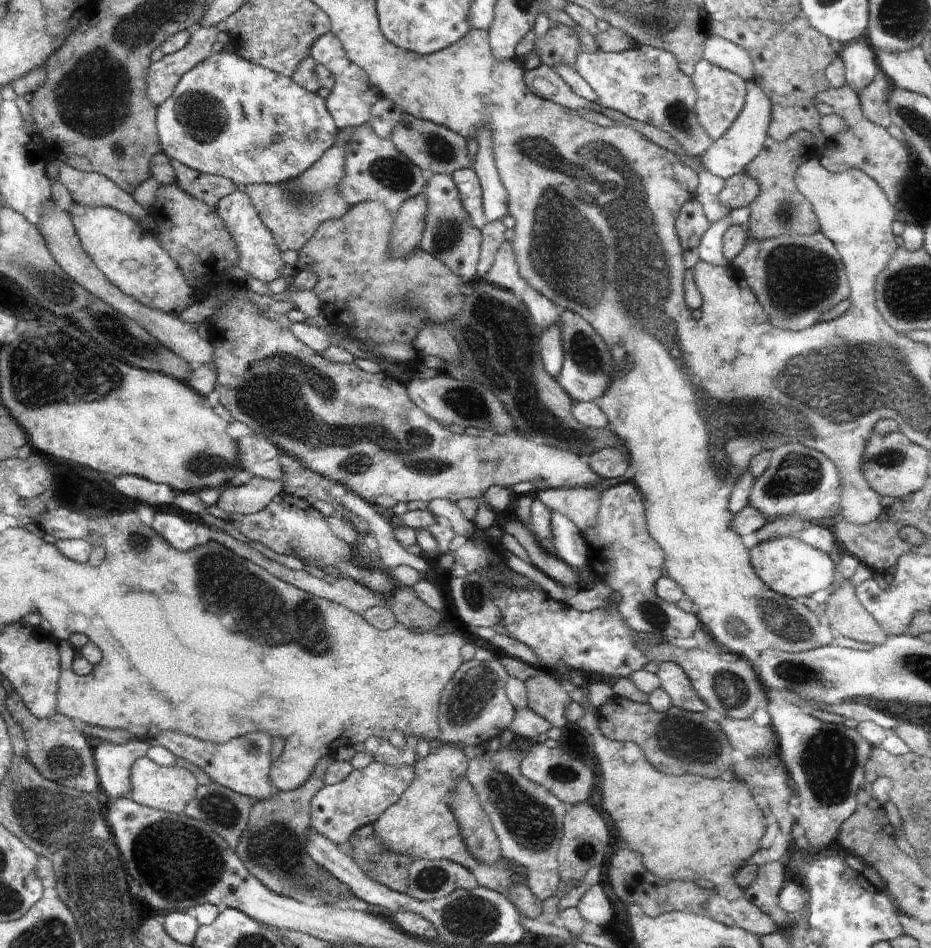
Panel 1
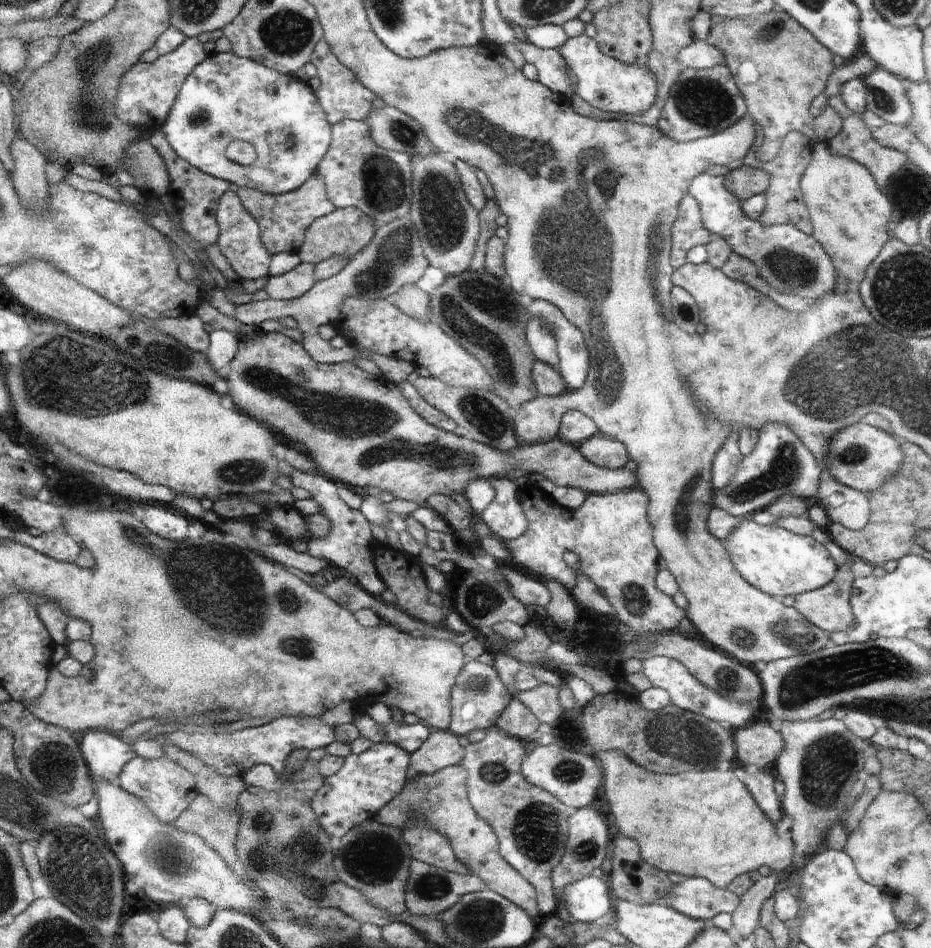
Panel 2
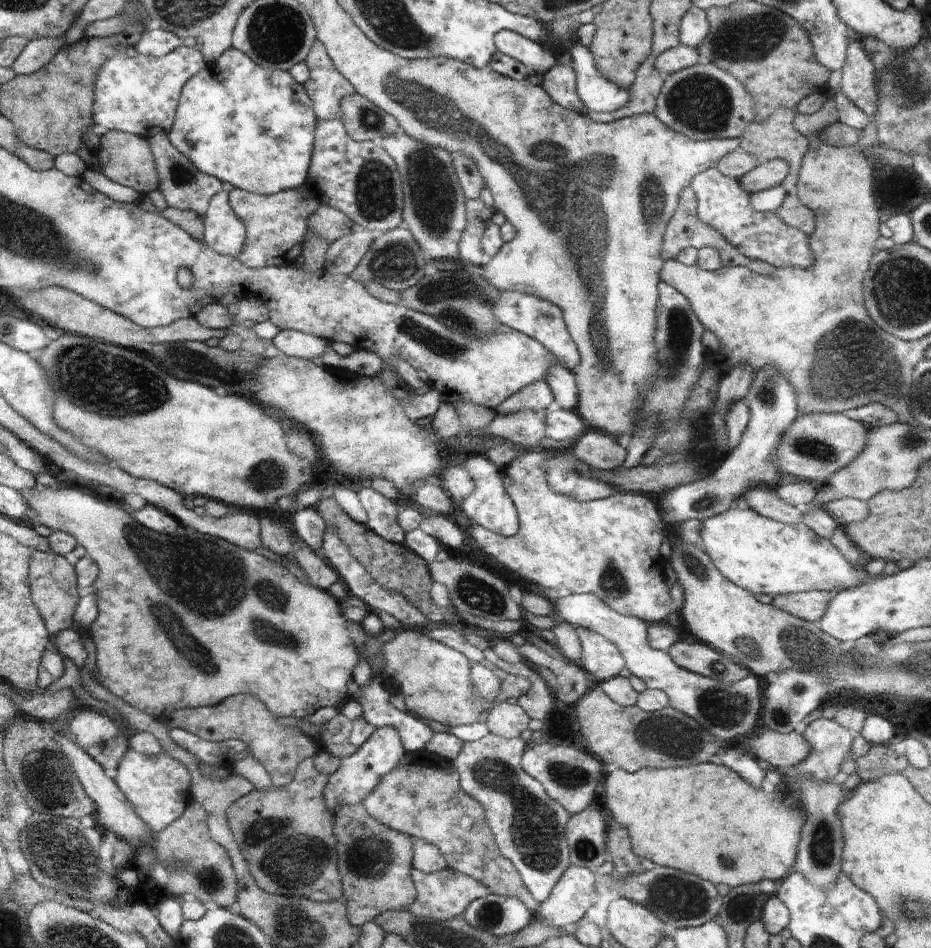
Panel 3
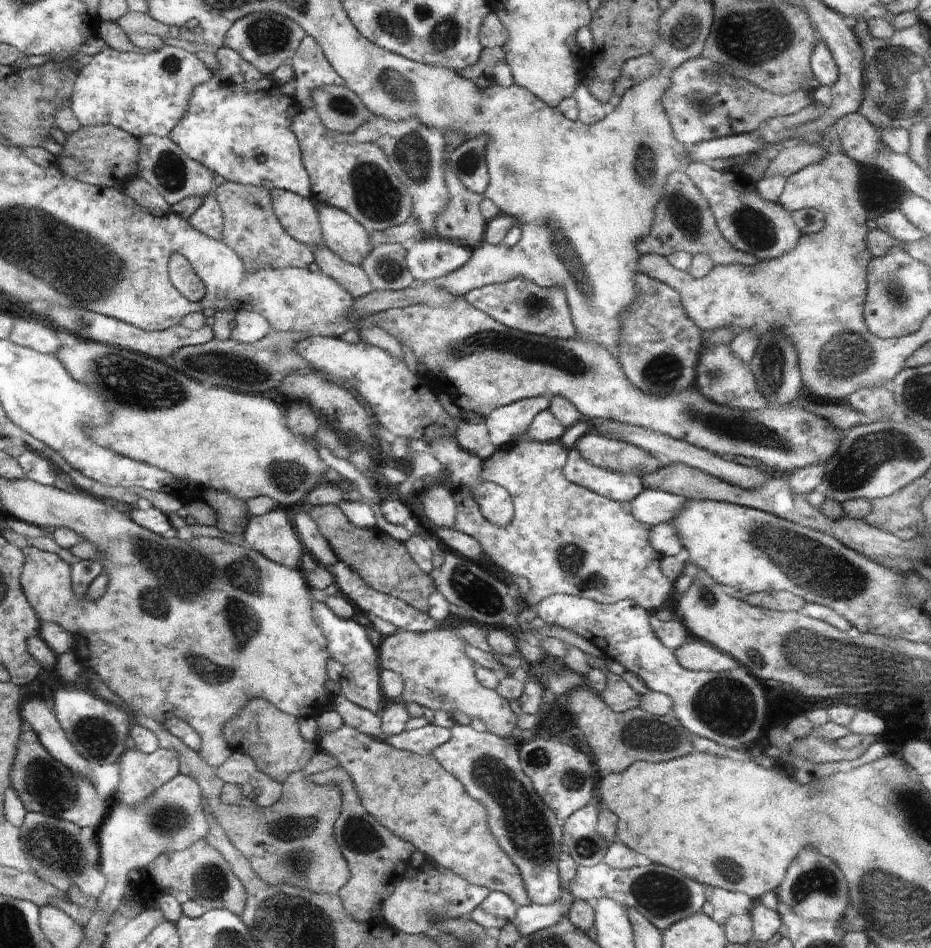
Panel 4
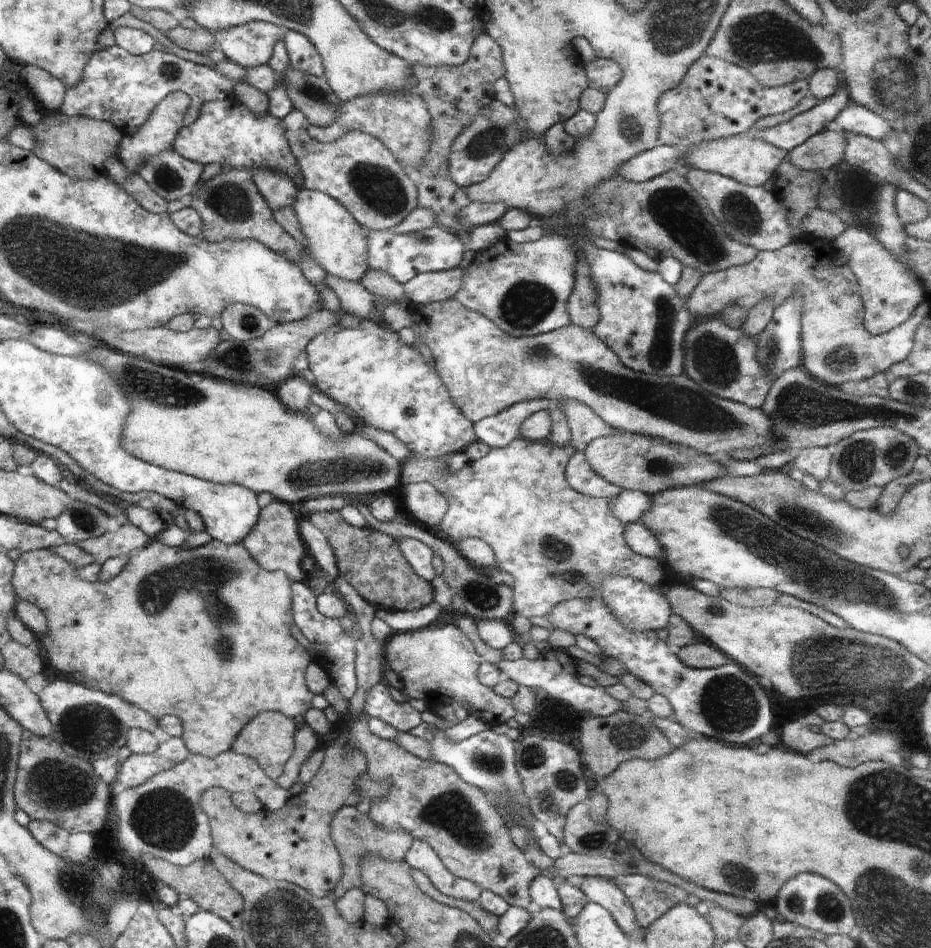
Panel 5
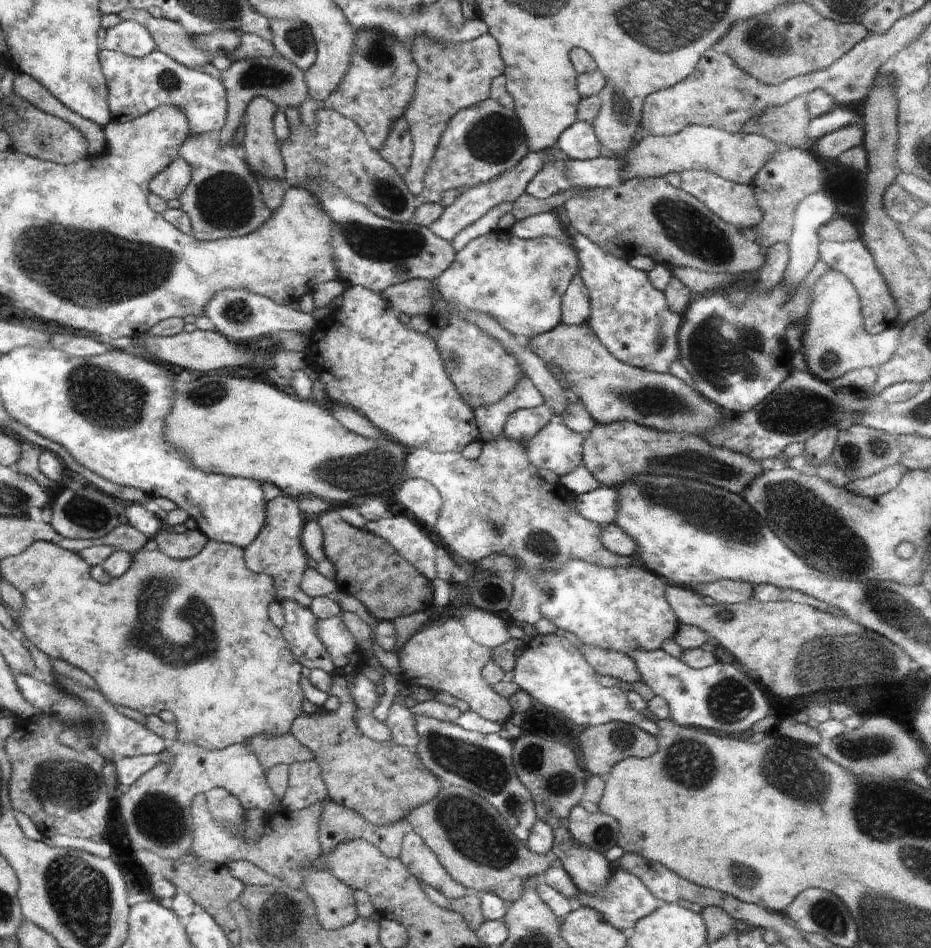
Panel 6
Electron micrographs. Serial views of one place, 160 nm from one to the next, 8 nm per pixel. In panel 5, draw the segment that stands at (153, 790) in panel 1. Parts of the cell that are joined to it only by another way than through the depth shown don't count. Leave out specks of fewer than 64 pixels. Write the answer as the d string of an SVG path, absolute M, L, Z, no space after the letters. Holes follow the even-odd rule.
M172 737L151 753L132 753L119 765L117 783L131 789L144 784L149 778L180 764L190 755L184 741Z

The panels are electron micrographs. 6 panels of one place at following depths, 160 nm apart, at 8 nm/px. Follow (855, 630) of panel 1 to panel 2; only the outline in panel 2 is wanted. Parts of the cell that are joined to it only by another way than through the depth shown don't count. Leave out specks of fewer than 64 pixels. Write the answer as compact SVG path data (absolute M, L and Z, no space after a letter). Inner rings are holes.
M850 564L838 568L826 586L795 596L793 607L828 635L836 631L850 631L855 626L849 600L856 578Z

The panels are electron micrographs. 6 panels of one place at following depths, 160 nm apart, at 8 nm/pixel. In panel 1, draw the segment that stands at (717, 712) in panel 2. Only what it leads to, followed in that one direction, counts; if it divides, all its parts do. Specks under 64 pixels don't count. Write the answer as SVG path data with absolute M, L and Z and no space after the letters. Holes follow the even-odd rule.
M670 661L660 664L656 672L661 689L668 694L673 707L696 713L704 713L708 709L700 694L693 688L688 674L680 665Z

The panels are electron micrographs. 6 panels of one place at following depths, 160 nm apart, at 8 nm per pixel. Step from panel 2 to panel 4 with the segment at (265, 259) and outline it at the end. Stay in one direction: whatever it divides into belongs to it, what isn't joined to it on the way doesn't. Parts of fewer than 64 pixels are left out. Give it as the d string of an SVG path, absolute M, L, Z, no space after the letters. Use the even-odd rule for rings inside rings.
M214 193L208 194L202 205L188 220L199 233L205 233L206 236L224 241L223 225L225 224L225 218Z

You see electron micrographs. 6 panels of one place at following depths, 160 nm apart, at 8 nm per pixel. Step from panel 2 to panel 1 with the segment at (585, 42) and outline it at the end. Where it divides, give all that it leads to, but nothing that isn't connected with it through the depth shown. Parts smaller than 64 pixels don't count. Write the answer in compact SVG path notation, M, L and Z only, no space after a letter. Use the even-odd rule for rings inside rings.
M634 45L630 50L618 53L582 46L582 52L576 58L576 72L596 92L596 104L600 107L660 128L692 156L699 157L712 146L714 140L710 140L696 122L696 86L690 73L682 74L678 61L670 52L642 45Z

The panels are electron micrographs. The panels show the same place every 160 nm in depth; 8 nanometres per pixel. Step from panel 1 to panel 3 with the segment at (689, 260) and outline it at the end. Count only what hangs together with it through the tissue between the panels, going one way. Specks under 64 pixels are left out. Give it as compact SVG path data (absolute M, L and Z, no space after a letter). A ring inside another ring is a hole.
M686 187L682 189L679 198L678 208L675 210L672 218L665 226L665 232L663 234L662 258L664 261L676 260L677 256L680 255L681 251L684 251L688 247L702 248L712 247L718 251L721 263L724 267L746 267L752 272L758 273L759 275L770 275L773 271L773 266L768 263L748 258L741 252L738 252L737 248L734 248L730 241L722 236L717 229L712 228L709 224L706 224L700 217L700 213L697 211L697 195L691 189Z

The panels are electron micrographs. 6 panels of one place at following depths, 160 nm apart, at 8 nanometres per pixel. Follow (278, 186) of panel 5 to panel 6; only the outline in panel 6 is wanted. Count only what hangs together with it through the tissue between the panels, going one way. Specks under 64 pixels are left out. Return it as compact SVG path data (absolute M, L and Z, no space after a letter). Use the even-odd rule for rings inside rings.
M257 97L249 103L240 152L254 175L285 181L285 161L273 131L273 116L278 109L264 97Z

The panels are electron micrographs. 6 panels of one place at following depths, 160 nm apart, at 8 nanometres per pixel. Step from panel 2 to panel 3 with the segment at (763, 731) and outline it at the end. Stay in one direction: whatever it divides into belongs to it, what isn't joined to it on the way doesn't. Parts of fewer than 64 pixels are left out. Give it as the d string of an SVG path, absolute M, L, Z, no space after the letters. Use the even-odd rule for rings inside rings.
M768 728L758 736L748 738L748 748L757 759L764 760L774 768L798 764L806 760L811 752L811 746L801 733L780 734Z

